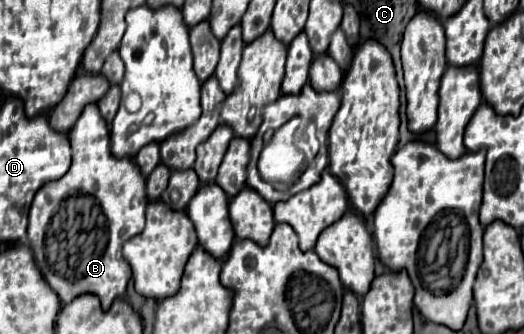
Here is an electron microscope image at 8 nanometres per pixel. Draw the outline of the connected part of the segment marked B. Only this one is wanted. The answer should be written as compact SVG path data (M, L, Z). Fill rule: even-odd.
M87 105L83 109L81 117L69 131L69 141L73 147L71 169L61 179L45 183L37 191L37 195L31 203L31 211L29 211L27 239L33 249L37 267L41 269L49 287L53 287L53 291L59 295L63 305L71 303L77 295L91 293L101 299L101 307L103 307L103 311L107 311L111 307L111 303L125 293L127 283L131 279L131 267L123 259L121 247L127 239L131 239L133 235L139 235L145 227L145 207L149 203L147 193L145 193L145 179L135 161L131 161L127 157L117 159L111 155L109 129L107 129L105 119L101 119L97 105ZM41 223L49 223L47 233L45 233L45 227L41 227Z

